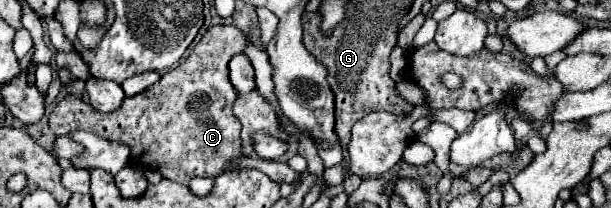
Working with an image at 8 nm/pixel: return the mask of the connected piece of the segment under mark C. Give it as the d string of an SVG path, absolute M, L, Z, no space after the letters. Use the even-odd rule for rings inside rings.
M212 26L180 66L162 74L162 78L142 94L124 98L118 110L104 114L94 110L88 102L76 98L74 94L68 94L64 100L56 104L56 108L48 116L48 124L56 136L64 136L74 130L86 130L106 140L124 142L131 148L130 166L142 166L144 170L158 170L164 178L170 178L180 184L188 184L196 176L216 178L234 158L244 156L242 140L240 140L242 126L238 118L232 114L232 102L236 100L238 92L230 84L228 62L234 54L242 52L246 44L248 44L248 34L238 30L236 26Z

